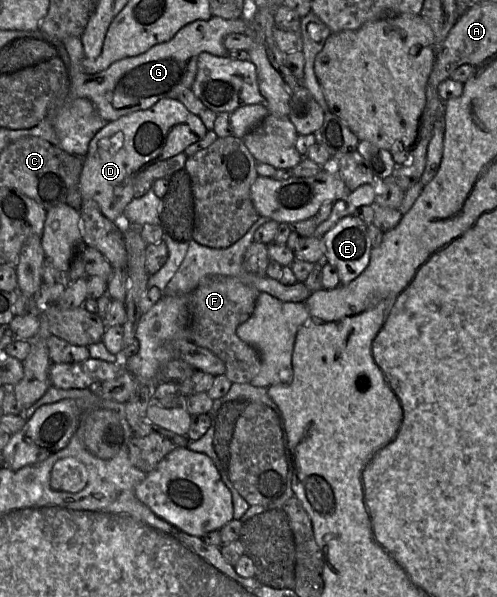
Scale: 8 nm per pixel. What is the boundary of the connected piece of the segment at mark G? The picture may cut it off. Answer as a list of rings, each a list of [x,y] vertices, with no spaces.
[[[212,16],[209,20],[197,20],[184,26],[170,41],[157,44],[138,56],[118,60],[94,74],[83,69],[85,54],[81,37],[68,37],[63,44],[70,58],[69,96],[89,99],[103,119],[115,121],[135,111],[148,109],[163,98],[175,99],[185,89],[191,89],[199,55],[206,52],[227,57],[229,52],[223,44],[224,38],[229,34],[244,33],[247,33],[244,18],[227,20]]]

